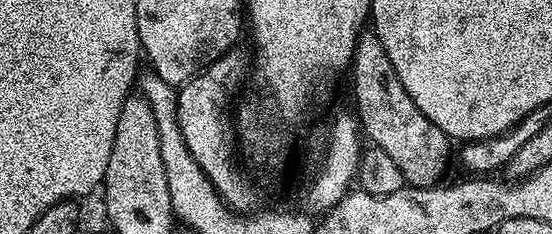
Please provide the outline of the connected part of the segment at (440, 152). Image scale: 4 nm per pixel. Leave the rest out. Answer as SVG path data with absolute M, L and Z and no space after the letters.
M374 32L361 33L356 42L356 51L350 63L352 74L352 94L356 97L355 117L365 135L368 134L371 145L382 148L394 164L398 164L398 172L402 172L405 183L412 188L431 188L441 181L440 178L448 170L448 145L450 139L410 100L406 88L402 88L402 80L398 80L398 72L394 72L394 64L390 64L390 56L386 56L386 48L382 48L382 40Z

